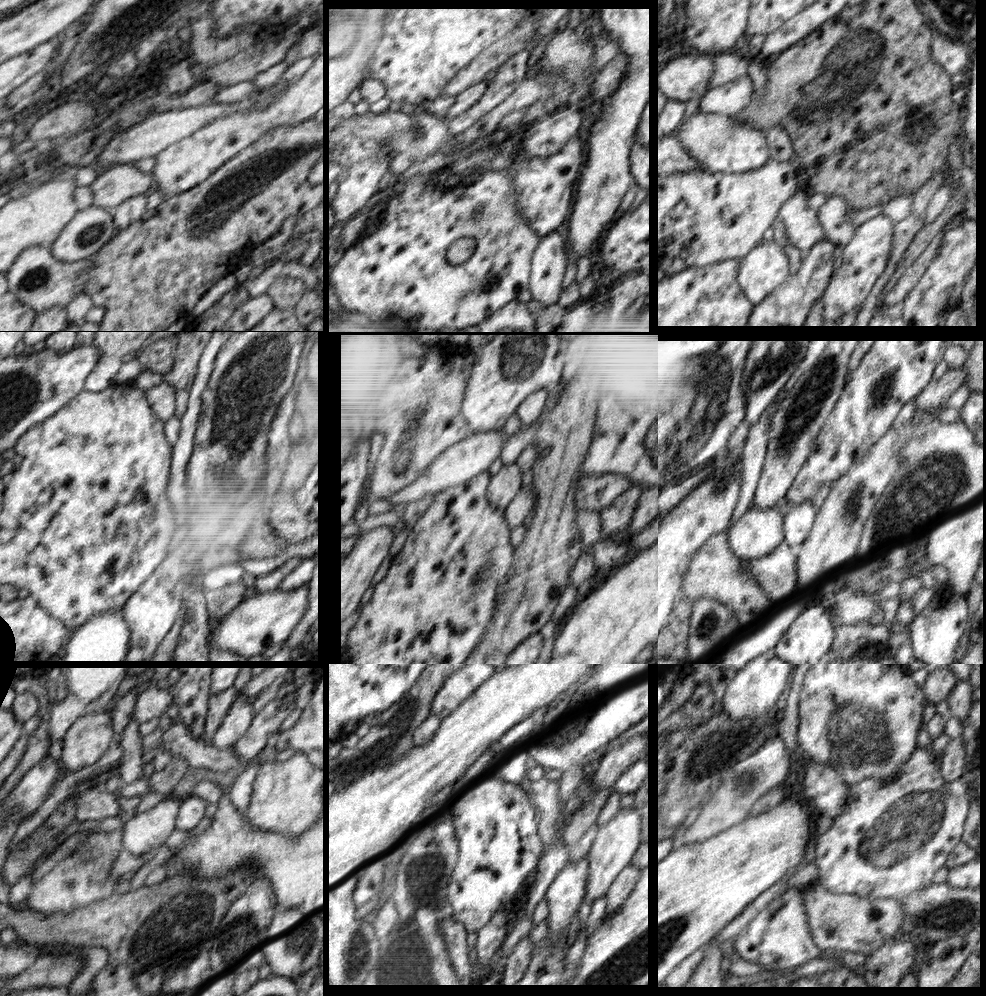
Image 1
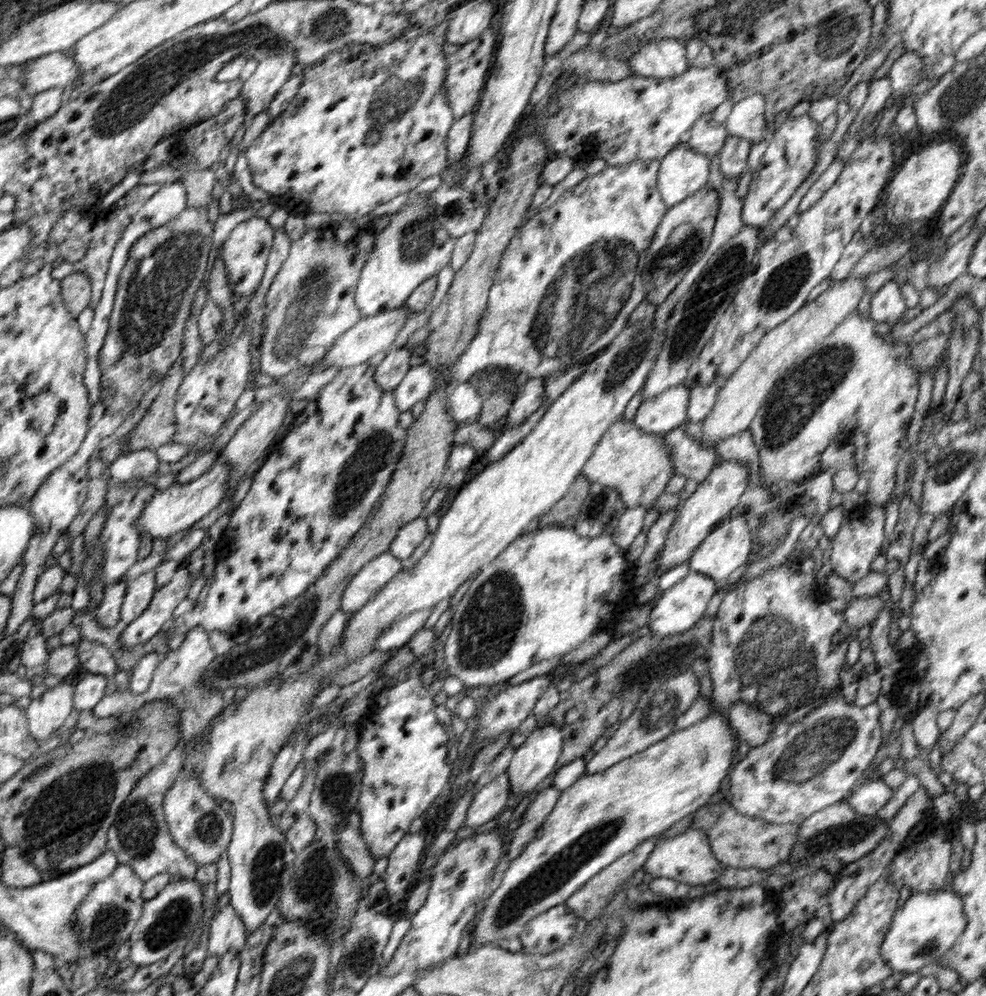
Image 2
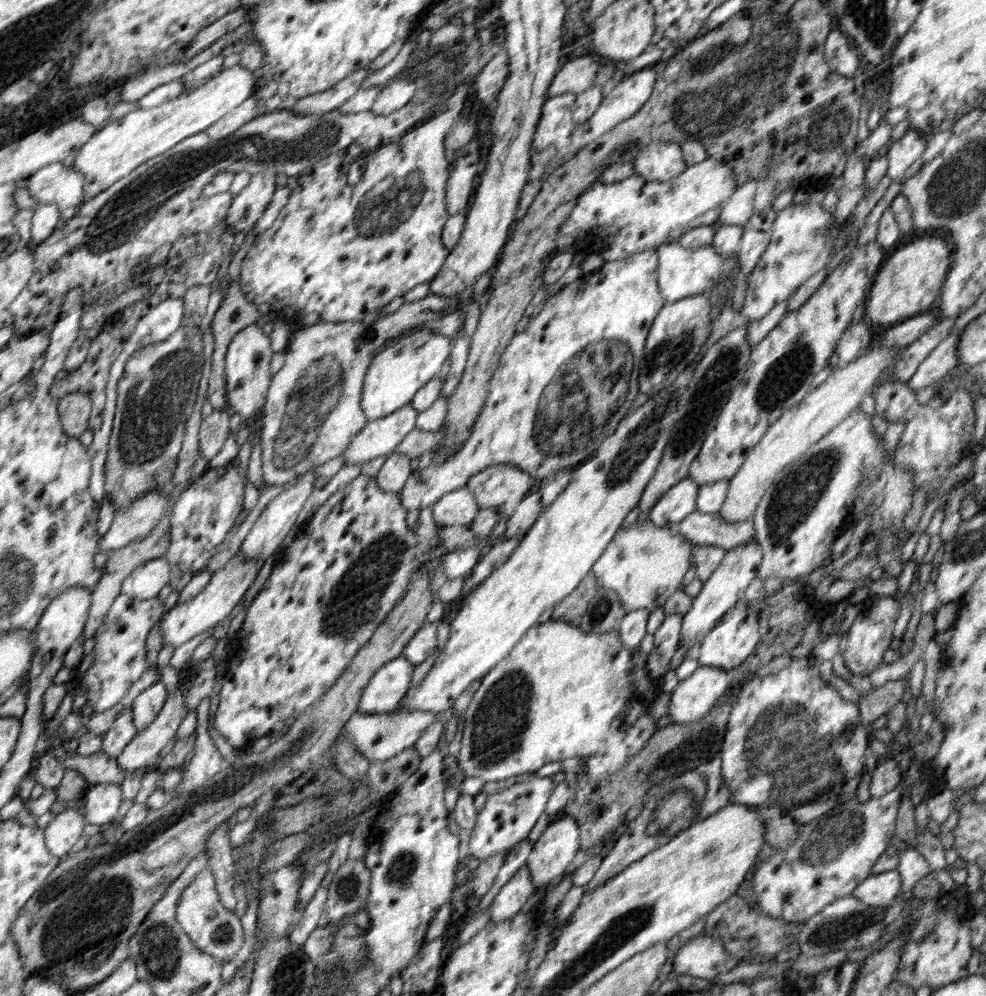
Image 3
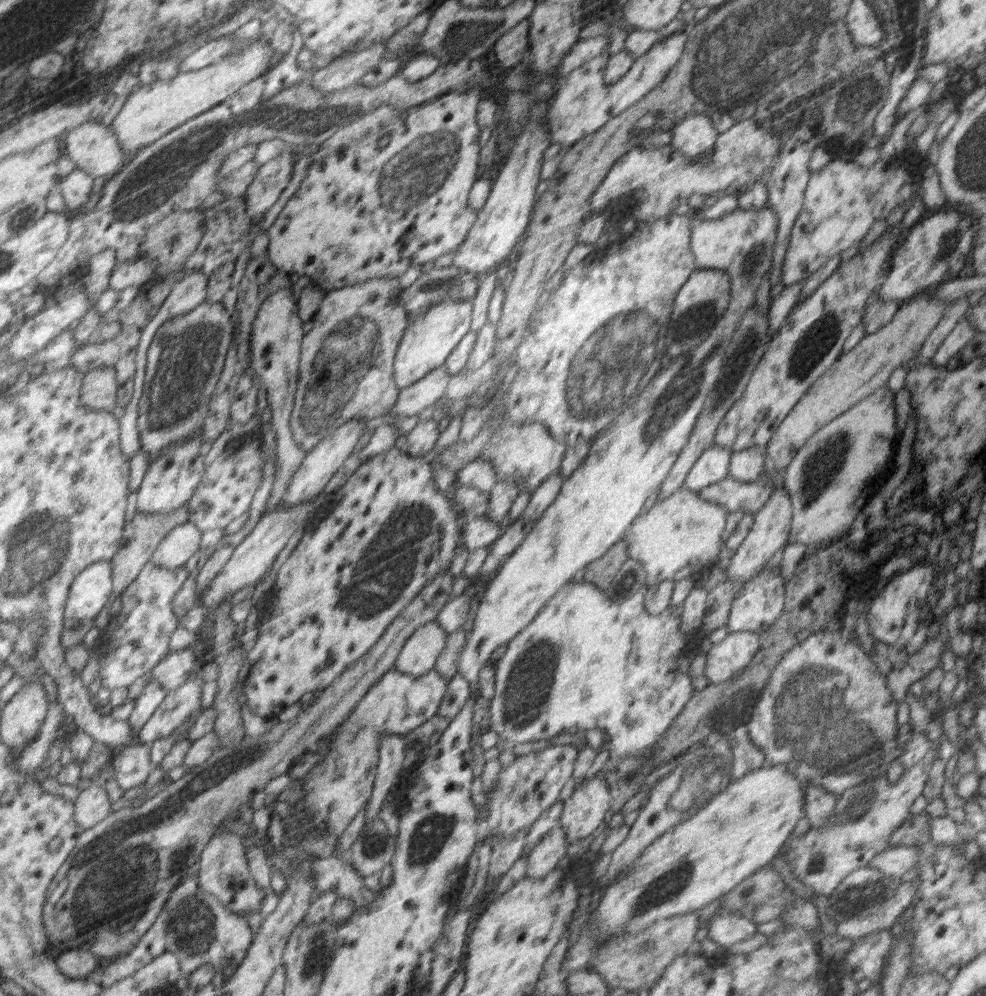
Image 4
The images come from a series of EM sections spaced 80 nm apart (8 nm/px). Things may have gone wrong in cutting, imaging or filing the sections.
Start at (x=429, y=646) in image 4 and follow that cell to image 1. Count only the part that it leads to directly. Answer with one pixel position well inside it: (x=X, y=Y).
(x=457, y=688)

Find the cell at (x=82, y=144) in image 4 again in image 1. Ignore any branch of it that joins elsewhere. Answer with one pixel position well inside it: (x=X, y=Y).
(x=115, y=186)

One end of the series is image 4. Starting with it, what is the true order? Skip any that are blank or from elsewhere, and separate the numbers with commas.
4, 3, 2, 1

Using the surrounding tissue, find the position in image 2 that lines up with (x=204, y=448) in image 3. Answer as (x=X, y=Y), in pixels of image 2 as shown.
(x=202, y=337)

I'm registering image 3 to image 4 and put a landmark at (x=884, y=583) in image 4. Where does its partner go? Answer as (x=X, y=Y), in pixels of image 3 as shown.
(x=855, y=616)

